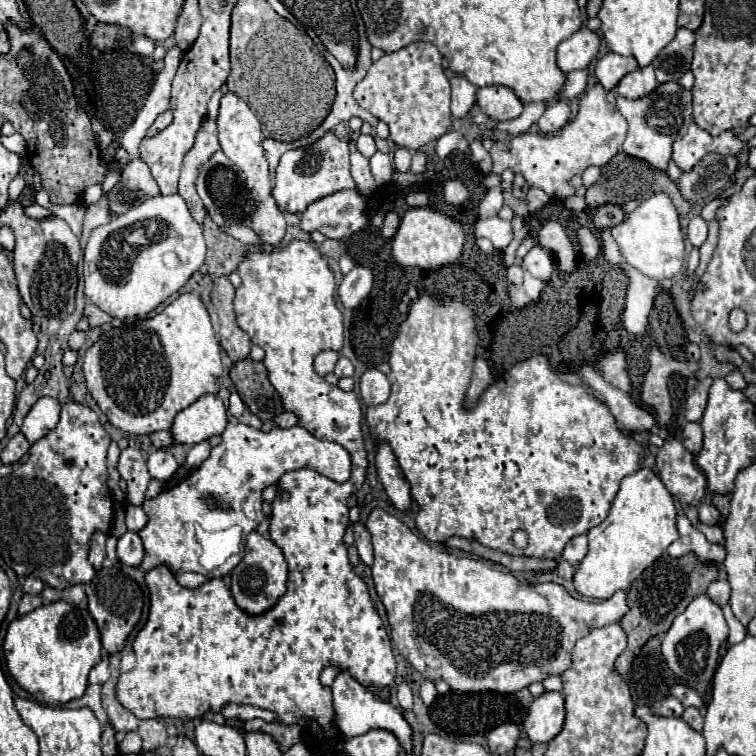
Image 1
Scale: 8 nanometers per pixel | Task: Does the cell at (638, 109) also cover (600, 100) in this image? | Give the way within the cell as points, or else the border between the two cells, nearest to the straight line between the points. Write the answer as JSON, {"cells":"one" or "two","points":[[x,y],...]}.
{"cells":"two","points":[[617,94],[617,110],[622,114],[622,117],[626,119],[628,124],[628,132],[624,144],[622,145],[621,152]]}

